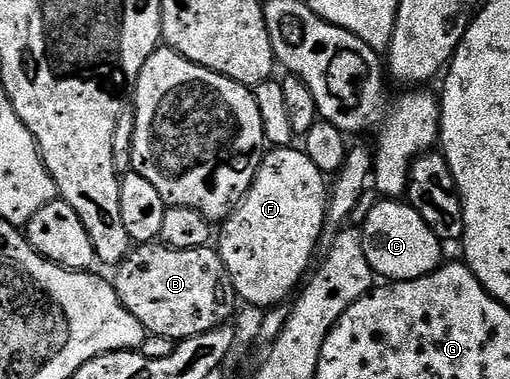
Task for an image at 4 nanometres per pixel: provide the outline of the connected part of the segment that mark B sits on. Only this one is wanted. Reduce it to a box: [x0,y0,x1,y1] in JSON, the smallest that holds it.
[113,241,239,341]

